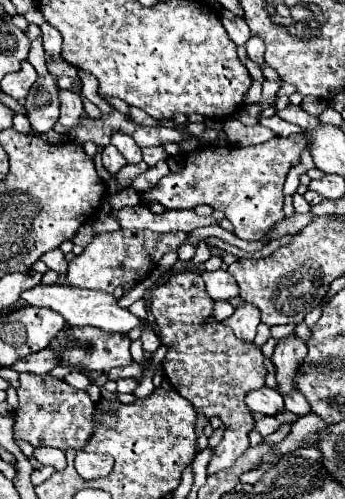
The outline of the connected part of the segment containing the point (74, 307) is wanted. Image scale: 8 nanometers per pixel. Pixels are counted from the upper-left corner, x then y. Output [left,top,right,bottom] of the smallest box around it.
[21,285,157,353]

